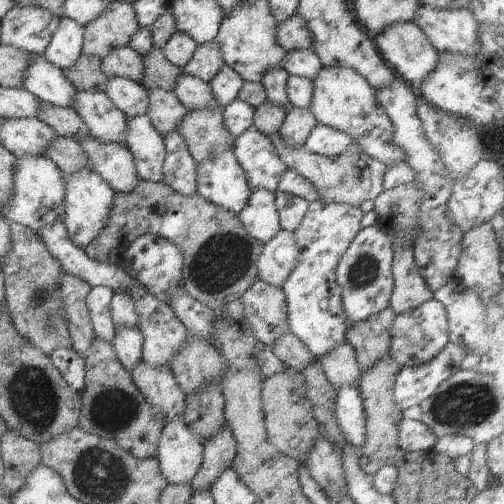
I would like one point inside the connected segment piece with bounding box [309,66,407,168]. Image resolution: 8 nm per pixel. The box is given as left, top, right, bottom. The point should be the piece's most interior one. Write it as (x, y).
(343, 100)

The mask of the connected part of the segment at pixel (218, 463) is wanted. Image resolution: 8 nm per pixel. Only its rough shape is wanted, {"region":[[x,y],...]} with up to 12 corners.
{"region":[[228,424],[204,440],[203,462],[190,483],[210,490],[231,466],[236,442]]}

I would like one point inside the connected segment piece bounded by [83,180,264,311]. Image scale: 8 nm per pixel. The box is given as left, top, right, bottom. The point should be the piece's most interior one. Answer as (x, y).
(219, 256)

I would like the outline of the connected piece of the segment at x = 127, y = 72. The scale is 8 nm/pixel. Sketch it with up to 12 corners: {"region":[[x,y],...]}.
{"region":[[129,45],[101,60],[107,78],[123,77],[141,84],[141,58]]}

